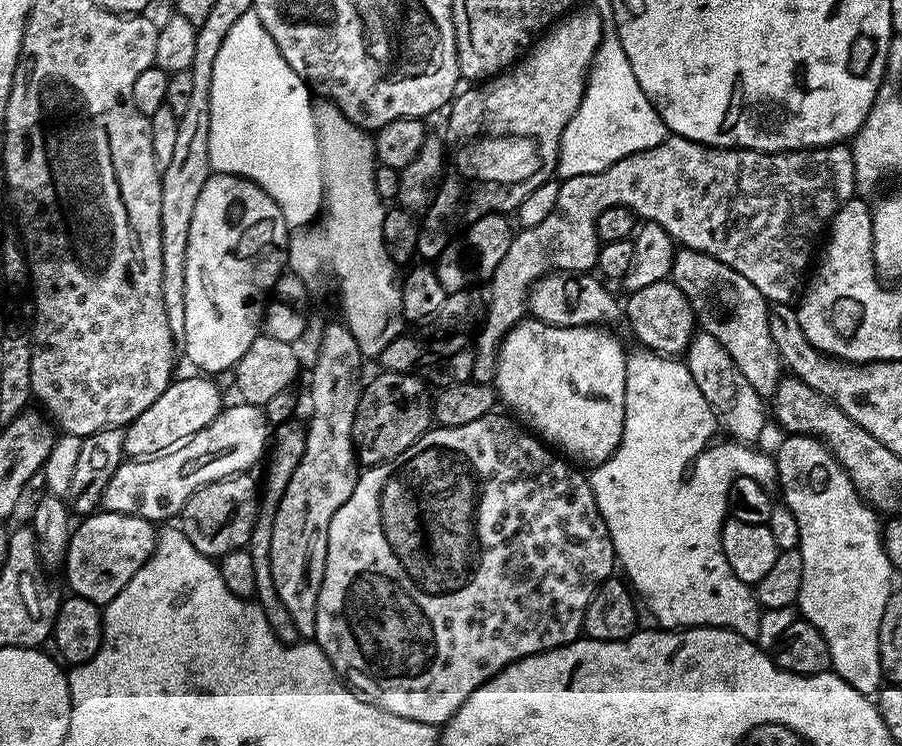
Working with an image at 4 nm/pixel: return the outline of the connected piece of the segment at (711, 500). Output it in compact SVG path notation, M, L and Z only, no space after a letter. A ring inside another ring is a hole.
M647 350L641 351L641 356L628 356L626 366L626 418L624 419L624 429L620 445L616 447L616 453L606 462L595 465L591 469L590 479L594 498L598 502L598 510L608 527L608 533L612 539L612 545L616 551L616 559L619 567L624 567L623 575L627 583L634 589L635 595L639 597L646 607L652 611L652 616L657 620L659 627L664 630L679 630L681 628L729 628L730 631L744 636L747 640L755 641L757 620L761 614L761 607L756 603L755 591L730 570L730 562L726 562L726 554L722 550L722 538L720 528L724 525L728 510L728 492L732 484L740 476L754 478L763 488L769 490L777 487L776 462L775 459L760 460L760 456L747 444L732 439L727 432L721 428L716 420L714 410L702 398L702 390L698 390L698 385L694 383L694 378L690 374L687 363L680 358L669 358L663 354L657 354Z

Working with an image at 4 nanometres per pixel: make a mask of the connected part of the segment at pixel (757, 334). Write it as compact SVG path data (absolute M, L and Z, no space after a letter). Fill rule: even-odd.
M681 247L677 251L672 266L672 281L686 294L690 306L696 315L697 325L710 333L734 358L734 366L742 370L746 382L758 390L758 394L770 398L776 393L786 369L780 361L778 346L770 338L768 322L769 301L738 270L718 262L718 258L695 252L693 248Z

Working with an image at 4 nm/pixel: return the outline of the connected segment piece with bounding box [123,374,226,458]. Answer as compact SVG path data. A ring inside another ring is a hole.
M192 374L196 376L184 376L173 379L171 384L154 398L151 406L146 406L134 422L130 422L124 431L124 456L128 458L147 458L159 456L190 439L198 430L206 430L214 418L223 412L226 407L226 399L220 393L220 388L215 384L215 379L204 374Z

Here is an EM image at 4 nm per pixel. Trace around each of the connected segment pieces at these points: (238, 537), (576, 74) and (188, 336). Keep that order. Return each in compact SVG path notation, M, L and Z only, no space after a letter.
M241 474L210 482L210 486L202 486L202 490L198 490L186 502L178 524L203 556L219 558L230 550L248 547L260 507L258 480L254 477L252 474Z
M585 6L584 9L582 8L583 7L579 10L573 10L567 13L563 18L551 25L551 27L533 43L532 47L529 48L511 68L501 72L499 76L493 76L483 82L477 83L475 86L468 86L465 92L463 89L463 91L451 101L450 109L452 108L452 113L448 116L448 136L446 135L446 140L451 147L453 144L456 149L454 149L453 152L451 149L450 155L446 160L446 171L436 190L436 197L432 199L432 204L426 209L420 220L420 233L418 234L416 256L419 257L421 261L435 261L444 253L446 246L465 226L473 224L478 218L489 216L492 212L499 212L501 214L511 213L511 208L518 207L531 192L538 191L548 179L553 179L556 170L558 150L560 149L562 130L566 130L566 122L570 122L570 118L574 118L574 110L578 110L578 106L582 102L582 94L588 82L588 74L592 67L592 59L596 56L596 51L602 42L606 27L605 21L595 10L588 6Z
M218 172L209 176L206 186L202 186L202 194L198 194L198 202L194 206L194 218L190 218L190 246L186 246L186 326L182 337L182 352L188 355L188 360L193 364L193 369L204 374L216 374L212 372L224 372L235 369L236 363L250 350L250 342L254 342L256 336L262 332L262 317L266 307L266 301L270 293L279 282L286 268L286 249L288 246L288 227L282 218L282 210L278 210L278 202L266 194L252 180L245 176L231 176L225 172Z

